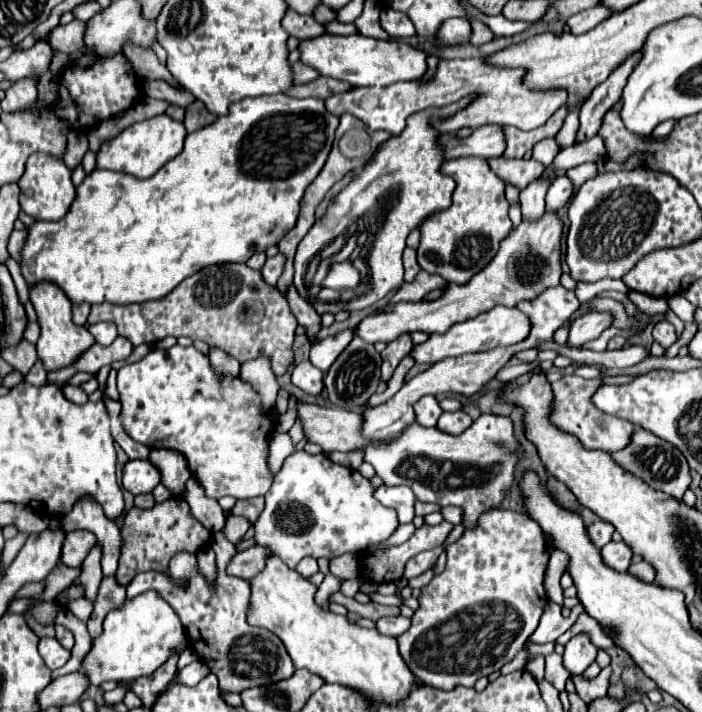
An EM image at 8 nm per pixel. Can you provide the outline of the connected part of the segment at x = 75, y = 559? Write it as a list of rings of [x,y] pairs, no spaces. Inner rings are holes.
[[[74,530],[68,532],[64,536],[62,542],[62,554],[60,554],[60,562],[70,566],[70,568],[78,568],[82,566],[84,558],[88,556],[90,548],[96,544],[96,536],[92,536],[86,530]]]

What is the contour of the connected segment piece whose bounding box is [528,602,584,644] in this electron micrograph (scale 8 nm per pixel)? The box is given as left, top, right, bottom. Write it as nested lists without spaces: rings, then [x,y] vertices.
[[[548,602],[544,608],[544,614],[540,618],[540,624],[536,632],[530,636],[530,644],[546,644],[554,642],[560,634],[564,634],[574,624],[578,616],[584,612],[583,606],[579,603],[571,609],[569,618],[562,616],[562,608],[554,602]]]

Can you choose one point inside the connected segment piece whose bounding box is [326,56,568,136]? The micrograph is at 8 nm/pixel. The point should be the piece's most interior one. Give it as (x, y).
(502, 98)

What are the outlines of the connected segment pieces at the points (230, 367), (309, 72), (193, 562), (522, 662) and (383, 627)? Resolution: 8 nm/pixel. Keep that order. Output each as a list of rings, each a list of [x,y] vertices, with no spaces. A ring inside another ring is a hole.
[[[210,348],[208,356],[210,356],[210,364],[218,372],[230,374],[230,376],[238,376],[238,372],[240,372],[240,362],[238,360],[230,358],[226,352],[220,352],[220,348]]]
[[[296,62],[292,68],[294,68],[294,84],[306,84],[306,82],[312,82],[320,76],[314,68],[310,68],[302,62]]]
[[[218,532],[218,534],[214,534],[214,550],[216,550],[216,580],[214,580],[214,584],[208,584],[206,576],[200,574],[196,554],[178,552],[178,554],[172,556],[166,572],[142,572],[142,574],[138,574],[128,584],[128,598],[134,598],[134,596],[138,596],[142,592],[148,592],[148,590],[158,590],[166,600],[170,600],[170,606],[180,616],[180,620],[182,620],[182,624],[186,628],[186,634],[190,638],[190,646],[194,646],[194,626],[196,626],[198,636],[200,636],[202,644],[208,650],[206,654],[202,654],[204,662],[210,668],[210,672],[218,676],[222,694],[228,694],[228,692],[240,694],[246,688],[254,688],[254,686],[260,686],[260,684],[274,684],[278,680],[290,678],[296,668],[294,668],[294,664],[292,664],[282,640],[278,636],[270,634],[268,630],[254,628],[254,626],[250,626],[246,622],[246,612],[248,612],[248,604],[250,604],[250,586],[248,586],[248,582],[242,580],[242,578],[226,576],[226,572],[220,572],[220,568],[226,568],[228,560],[236,554],[234,544],[230,544],[230,540],[224,534]]]
[[[522,648],[522,650],[520,650],[520,654],[518,654],[512,662],[504,664],[500,672],[502,672],[502,674],[510,674],[510,672],[514,672],[514,670],[526,668],[526,664],[528,664],[528,648]]]
[[[394,616],[394,618],[382,618],[376,622],[378,632],[386,634],[386,636],[394,636],[398,638],[400,634],[404,634],[410,628],[410,620],[404,616]]]

